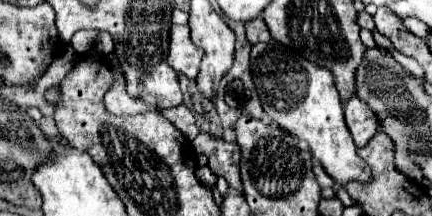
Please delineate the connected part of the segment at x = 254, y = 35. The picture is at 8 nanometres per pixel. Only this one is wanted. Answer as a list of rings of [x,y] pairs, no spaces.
[[[261,17],[247,21],[247,23],[245,23],[245,29],[247,29],[247,39],[249,39],[251,45],[255,45],[255,43],[259,43],[259,41],[265,41],[265,43],[267,43],[267,41],[271,39],[269,29],[267,29],[267,25],[265,25],[265,21],[263,21]]]

